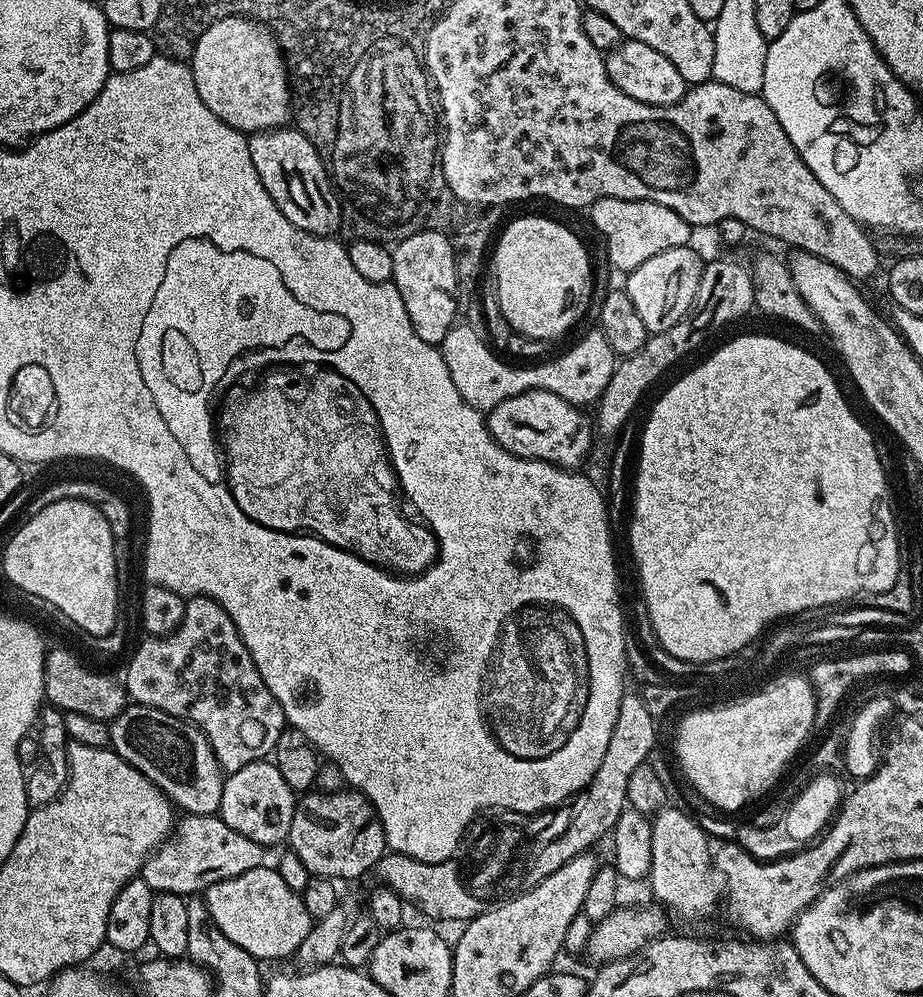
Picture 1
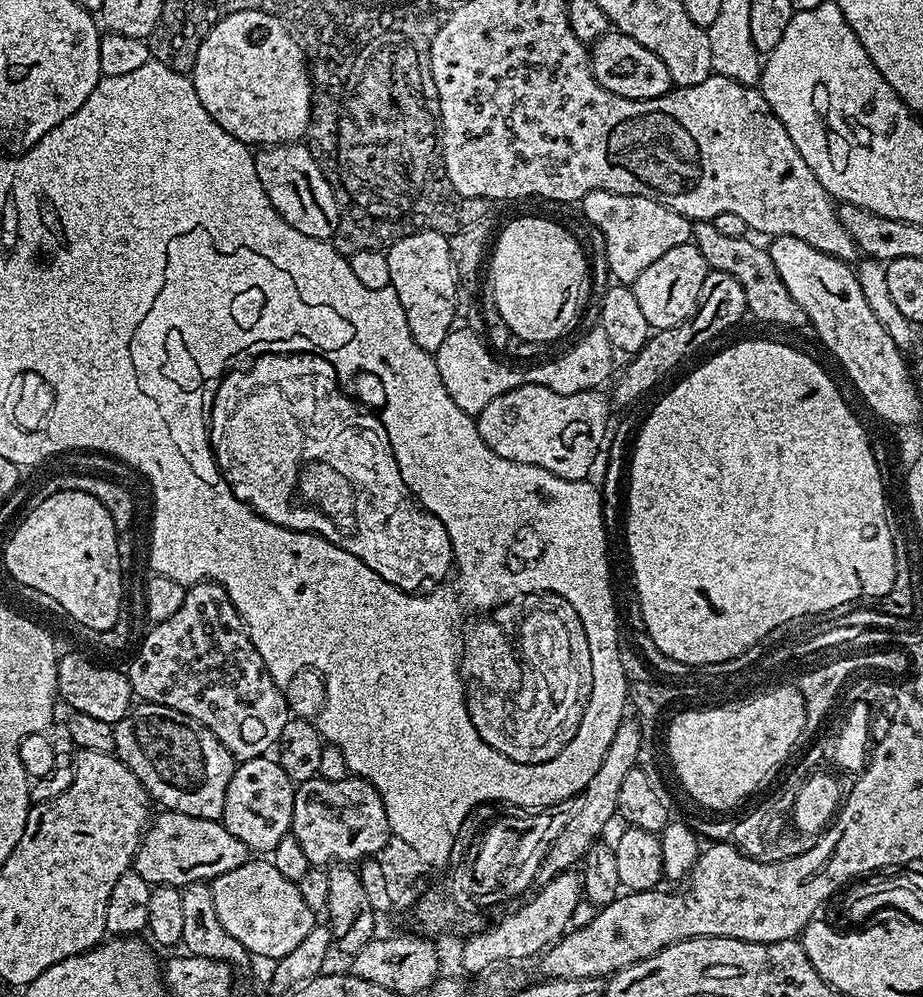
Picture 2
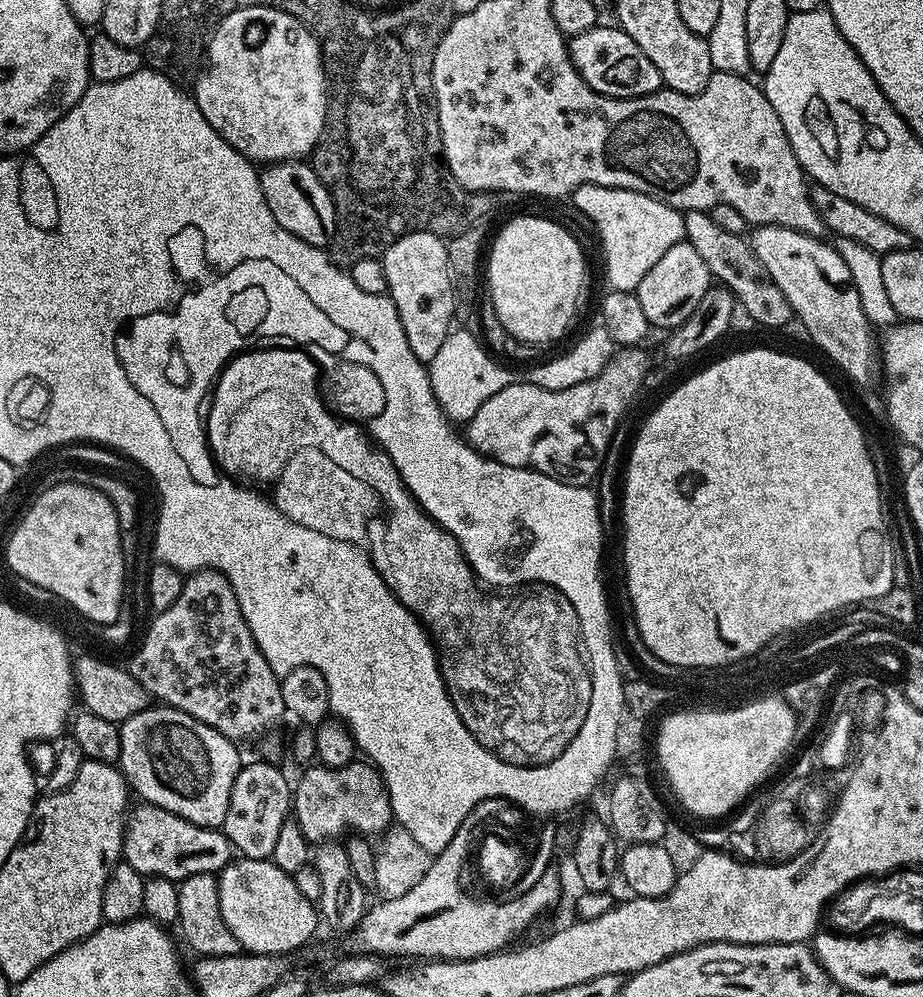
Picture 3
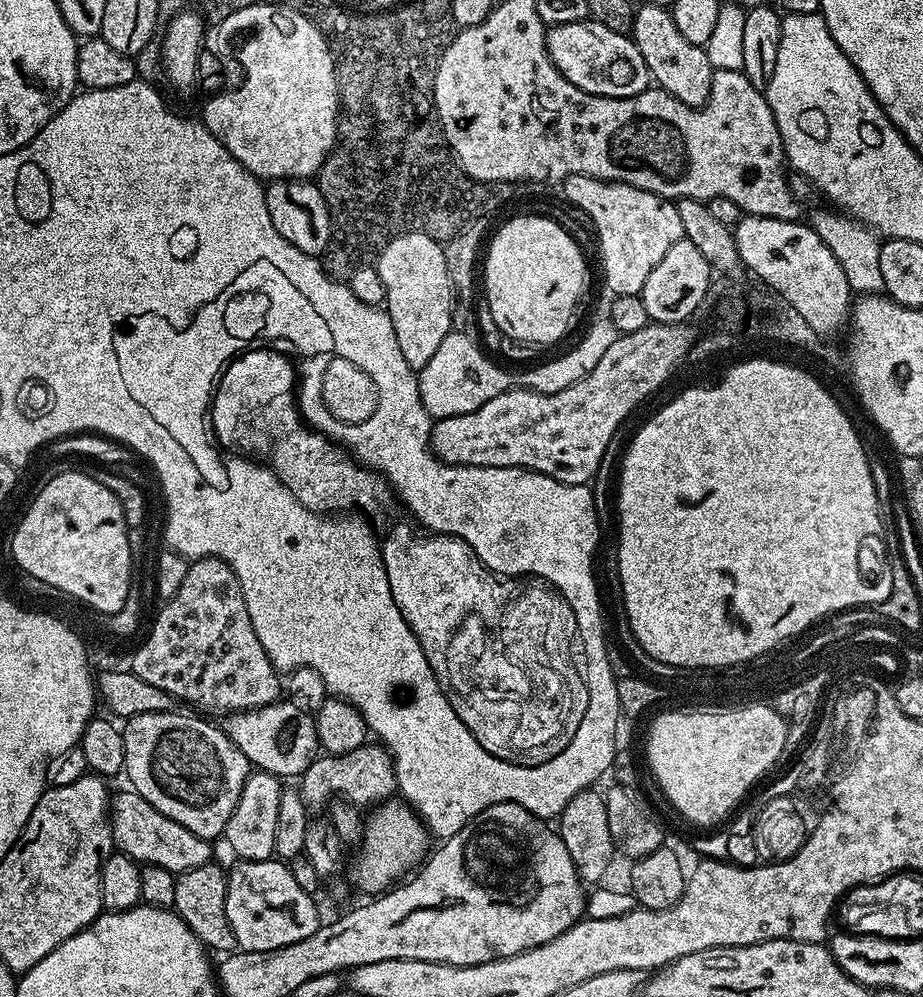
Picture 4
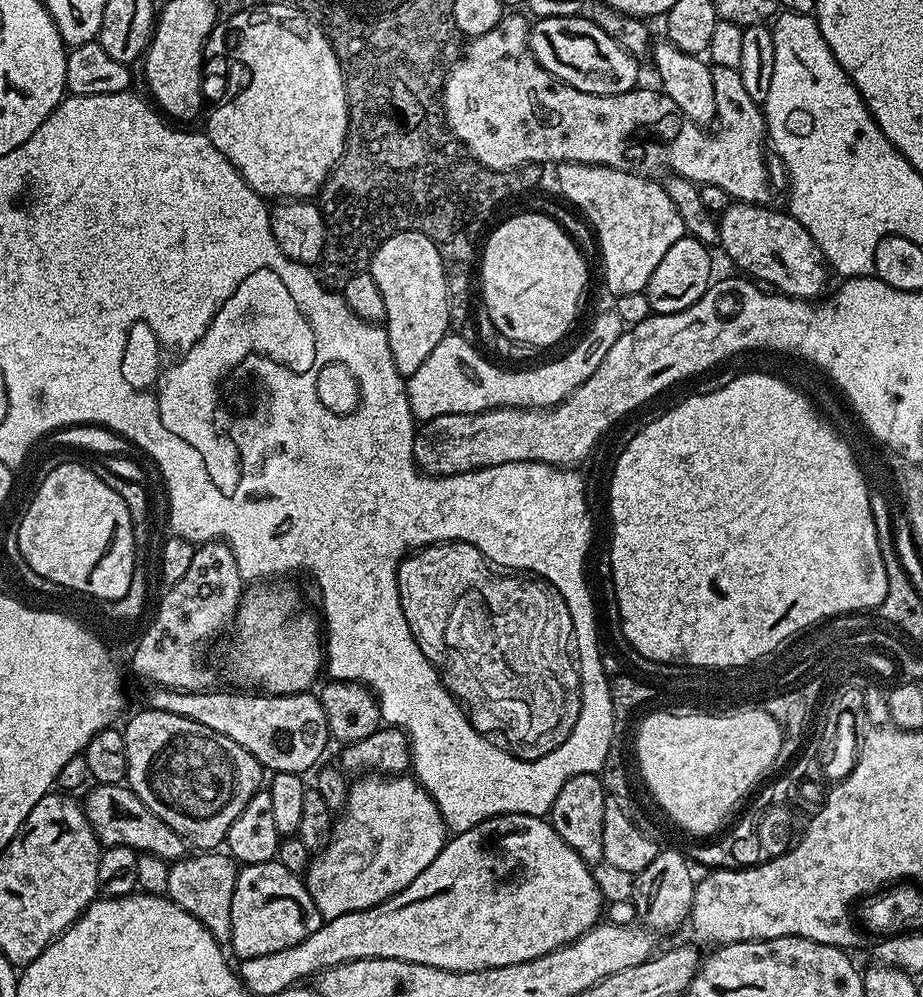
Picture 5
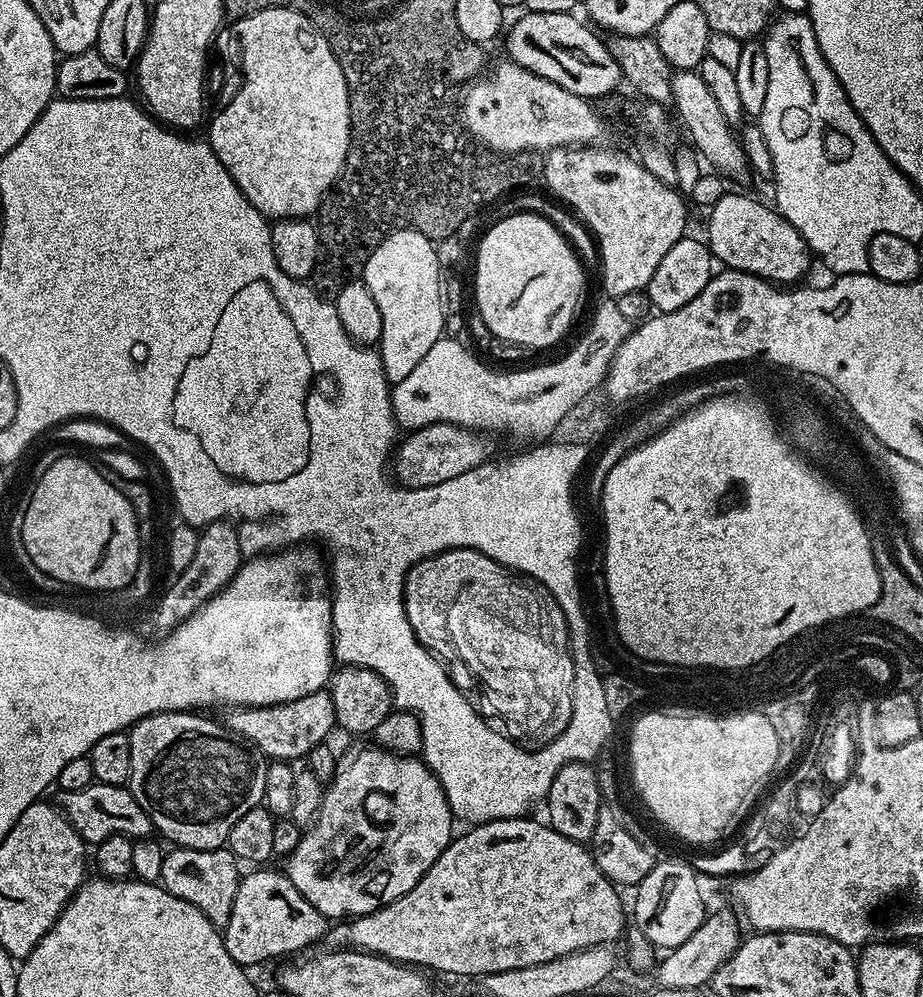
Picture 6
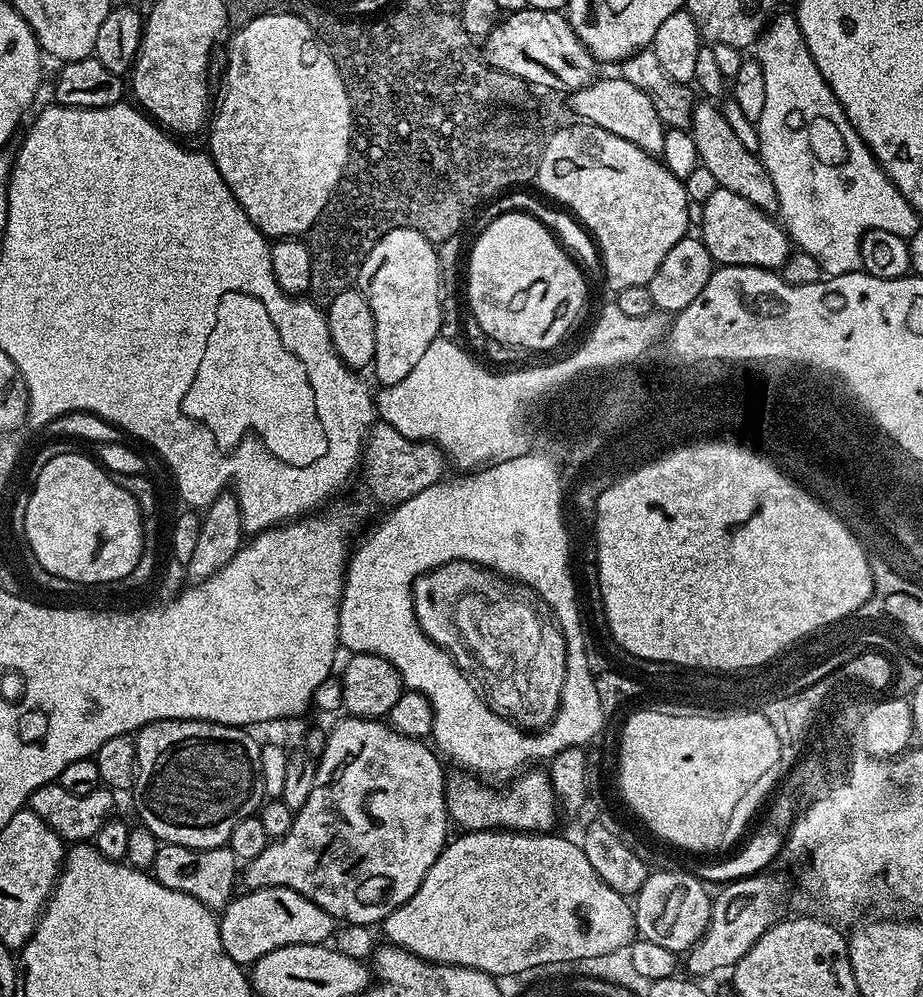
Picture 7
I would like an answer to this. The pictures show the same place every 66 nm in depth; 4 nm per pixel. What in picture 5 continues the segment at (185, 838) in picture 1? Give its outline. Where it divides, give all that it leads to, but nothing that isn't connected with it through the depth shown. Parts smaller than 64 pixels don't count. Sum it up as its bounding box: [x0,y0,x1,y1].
[82,783,185,862]

